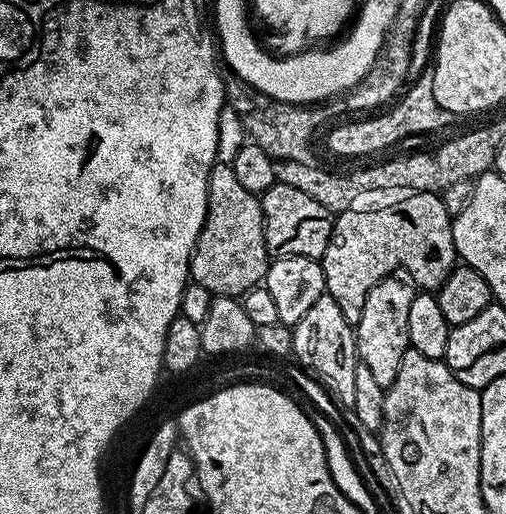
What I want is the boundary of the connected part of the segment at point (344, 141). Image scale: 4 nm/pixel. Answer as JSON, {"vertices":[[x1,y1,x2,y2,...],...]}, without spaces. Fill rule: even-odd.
{"vertices":[[428,64,416,80,405,90,405,93,390,107,386,113,378,116,358,117,356,121,348,121,336,126,326,137,326,145,330,152,340,157,364,157,378,153,402,139,418,133,438,131,452,123,458,117,437,104,433,92,433,64]]}

